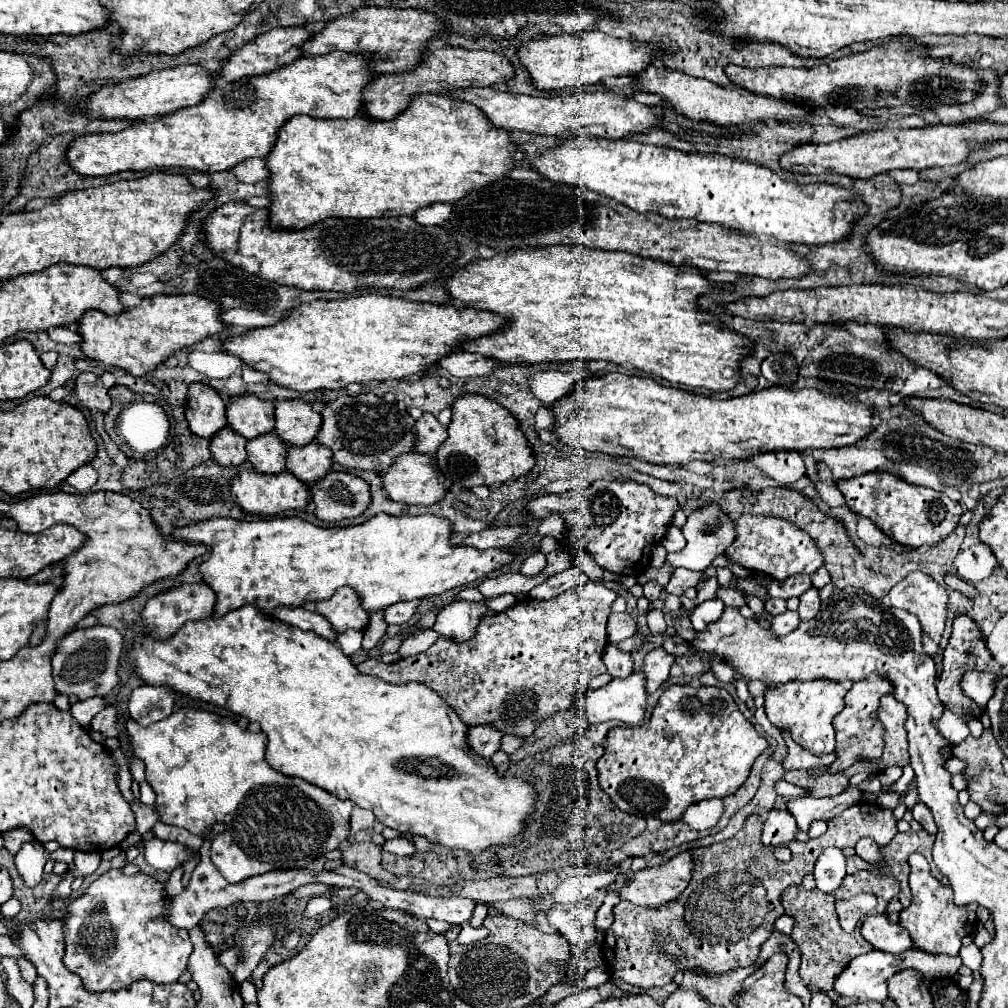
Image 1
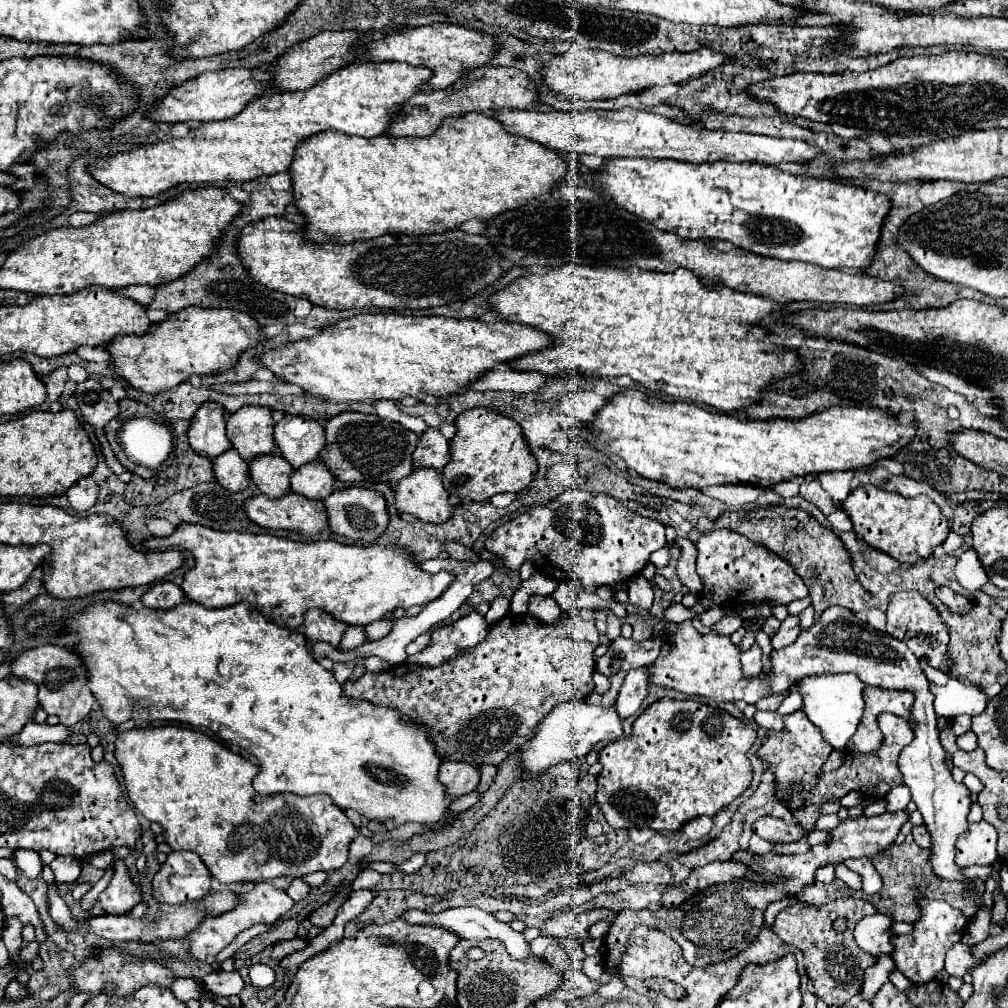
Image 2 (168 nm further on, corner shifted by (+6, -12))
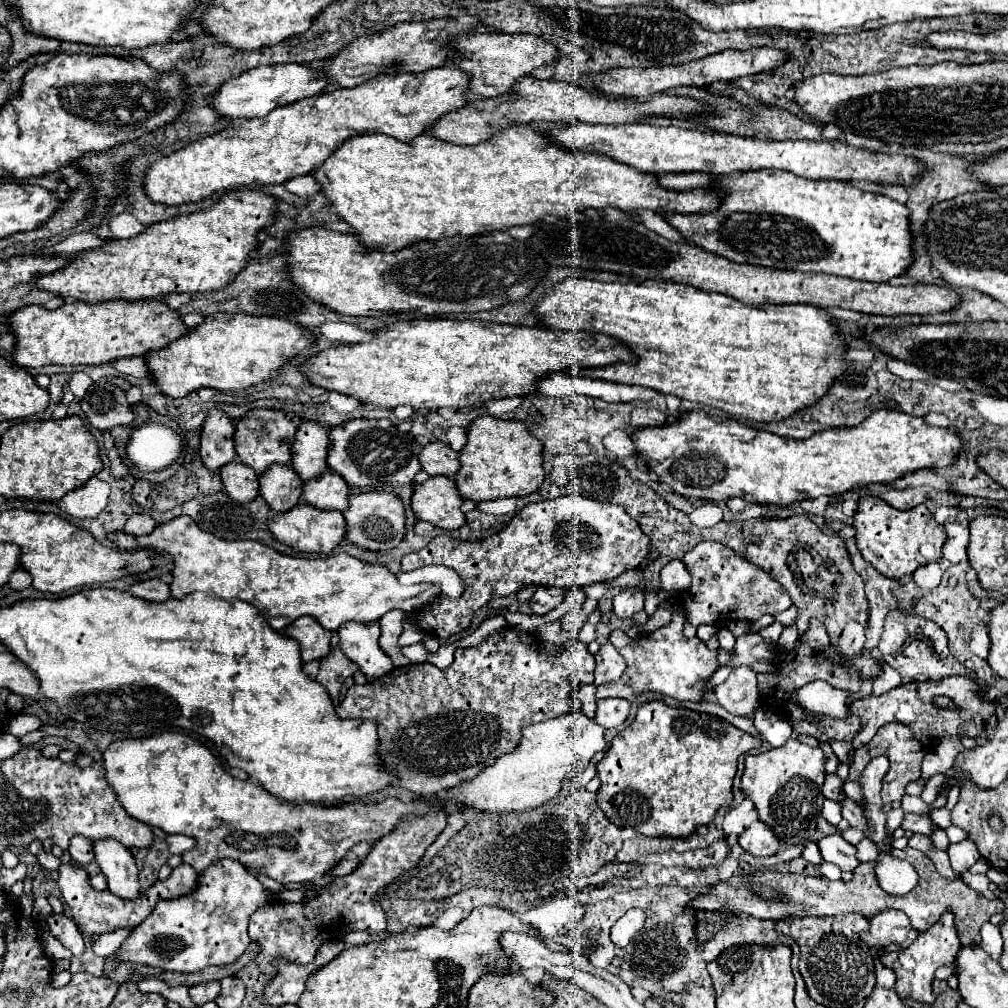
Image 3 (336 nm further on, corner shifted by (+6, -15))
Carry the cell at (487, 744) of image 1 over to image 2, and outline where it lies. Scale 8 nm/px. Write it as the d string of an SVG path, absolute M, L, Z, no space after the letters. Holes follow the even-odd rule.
M443 760L439 768L439 780L447 786L447 794L451 794L453 798L475 790L479 784L479 776L481 776L479 766L465 764L465 762Z

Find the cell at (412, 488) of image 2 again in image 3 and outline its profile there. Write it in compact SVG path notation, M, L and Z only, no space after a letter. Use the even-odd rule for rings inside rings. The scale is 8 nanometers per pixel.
M431 477L421 485L415 485L413 513L421 521L429 521L441 529L461 529L465 515L461 511L461 495L455 481L449 477Z

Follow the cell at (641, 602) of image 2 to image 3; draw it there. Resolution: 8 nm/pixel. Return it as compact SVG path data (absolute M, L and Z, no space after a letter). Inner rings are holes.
M639 587L623 589L613 597L613 613L623 619L631 619L635 613L643 609L643 591Z

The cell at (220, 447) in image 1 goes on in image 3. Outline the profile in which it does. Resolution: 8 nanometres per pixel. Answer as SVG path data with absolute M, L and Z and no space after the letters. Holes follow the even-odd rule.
M239 461L221 467L221 479L225 493L237 503L251 503L259 495L259 481L255 471Z

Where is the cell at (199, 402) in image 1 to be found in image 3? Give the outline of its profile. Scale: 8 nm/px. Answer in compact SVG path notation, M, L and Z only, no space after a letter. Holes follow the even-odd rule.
M211 409L201 433L201 459L209 471L217 471L235 459L233 433L231 417L219 409Z

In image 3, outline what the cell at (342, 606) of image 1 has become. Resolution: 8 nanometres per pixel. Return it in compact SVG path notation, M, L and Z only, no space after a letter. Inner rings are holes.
M299 617L283 631L283 635L291 637L299 643L303 663L323 659L331 651L331 645L329 645L331 633L327 629L323 629L313 617Z

